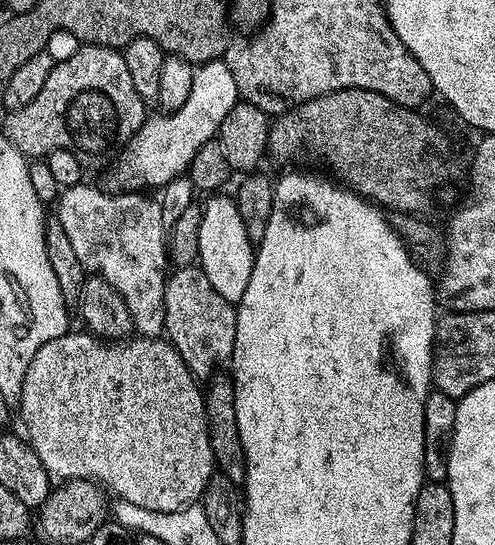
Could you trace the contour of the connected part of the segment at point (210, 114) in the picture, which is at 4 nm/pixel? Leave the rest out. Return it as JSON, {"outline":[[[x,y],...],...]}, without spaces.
{"outline":[[[223,59],[199,65],[194,71],[194,86],[190,86],[186,106],[176,112],[149,115],[142,127],[119,149],[120,157],[112,168],[112,180],[117,189],[129,192],[152,190],[148,188],[159,190],[175,176],[187,173],[194,154],[219,133],[226,114],[230,114],[240,99],[234,74],[230,74]]]}

